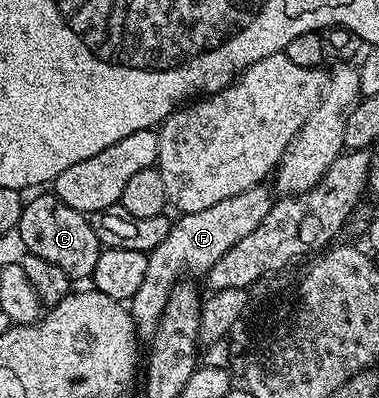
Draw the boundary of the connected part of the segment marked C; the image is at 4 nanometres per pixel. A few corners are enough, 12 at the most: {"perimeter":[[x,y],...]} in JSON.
{"perimeter":[[54,194],[25,203],[23,251],[87,281],[102,245]]}

